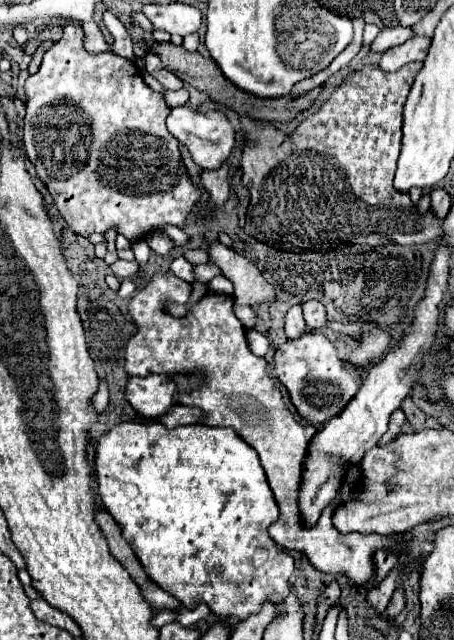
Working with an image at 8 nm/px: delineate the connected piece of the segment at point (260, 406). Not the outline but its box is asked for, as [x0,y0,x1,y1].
[125,273,403,585]

